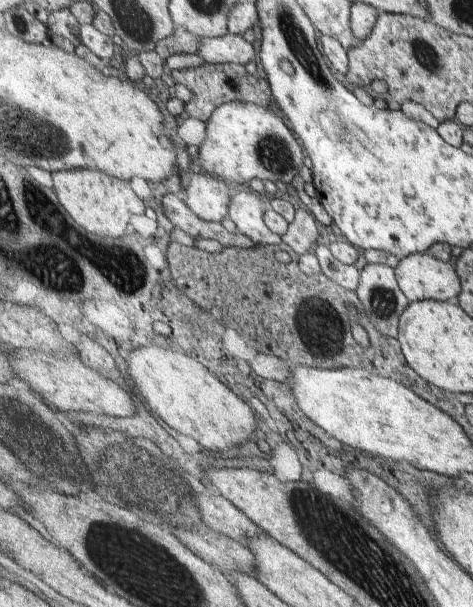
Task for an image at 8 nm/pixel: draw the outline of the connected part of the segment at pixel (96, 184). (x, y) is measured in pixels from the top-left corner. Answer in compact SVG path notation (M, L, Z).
M69 170L69 172L55 172L53 178L61 204L89 232L115 238L124 237L126 231L130 231L131 218L141 216L145 212L145 202L133 192L129 182L125 179L111 178L105 171Z

